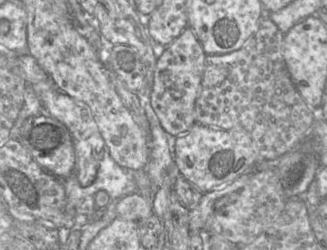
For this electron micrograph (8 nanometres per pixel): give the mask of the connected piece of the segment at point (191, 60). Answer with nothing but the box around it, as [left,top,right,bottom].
[151,26,206,137]

